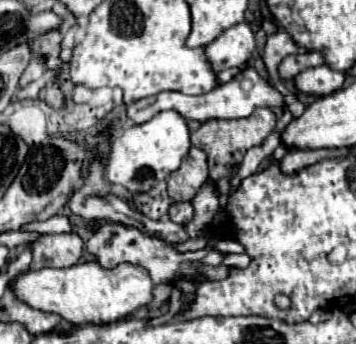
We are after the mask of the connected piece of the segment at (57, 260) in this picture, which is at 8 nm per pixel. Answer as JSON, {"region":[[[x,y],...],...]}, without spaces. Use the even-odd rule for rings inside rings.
{"region":[[[44,234],[40,240],[32,244],[34,248],[34,260],[30,264],[30,270],[38,268],[70,268],[74,266],[80,256],[84,242],[78,234]]]}

